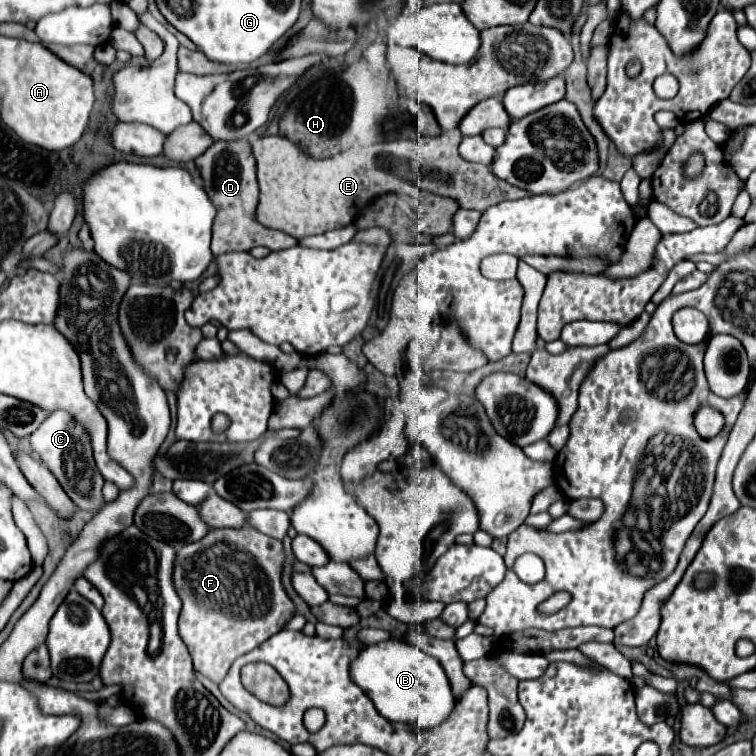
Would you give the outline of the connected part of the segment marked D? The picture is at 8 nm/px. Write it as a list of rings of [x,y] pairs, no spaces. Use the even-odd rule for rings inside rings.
[[[248,140],[234,142],[214,142],[202,156],[194,160],[202,188],[216,204],[216,220],[212,226],[212,254],[220,256],[226,252],[248,252],[254,246],[266,246],[268,250],[284,250],[296,246],[298,242],[280,232],[264,228],[256,220],[256,200],[258,200],[258,182],[256,182],[256,164]]]

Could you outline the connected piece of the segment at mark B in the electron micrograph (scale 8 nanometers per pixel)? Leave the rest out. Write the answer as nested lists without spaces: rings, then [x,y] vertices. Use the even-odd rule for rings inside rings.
[[[390,638],[362,648],[352,660],[350,672],[352,682],[364,690],[376,710],[390,722],[410,722],[428,730],[442,724],[454,708],[454,696],[440,662],[408,642]]]

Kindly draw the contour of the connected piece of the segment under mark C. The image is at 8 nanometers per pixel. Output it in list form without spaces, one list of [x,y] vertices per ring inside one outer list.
[[[64,410],[52,412],[40,426],[28,436],[30,448],[40,454],[42,462],[48,466],[48,470],[56,476],[64,492],[72,498],[72,502],[86,512],[96,512],[104,506],[104,496],[102,496],[102,484],[104,478],[100,476],[94,458],[92,458],[92,446],[86,430],[72,420],[72,416]]]

